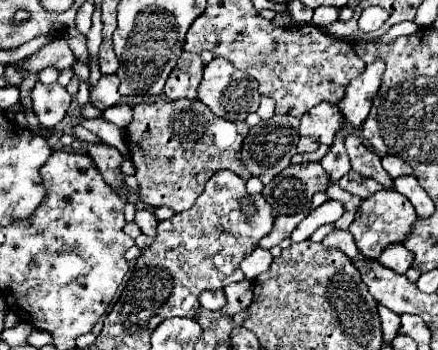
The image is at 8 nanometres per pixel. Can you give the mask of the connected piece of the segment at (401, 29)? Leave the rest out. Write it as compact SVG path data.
M400 22L395 24L387 34L383 34L381 38L375 38L375 42L383 42L383 44L391 44L395 38L399 38L399 36L407 36L407 34L411 34L411 32L415 32L419 26L415 24L415 22Z

